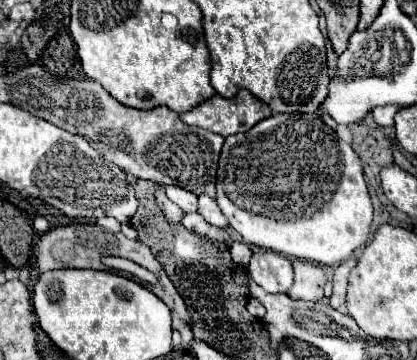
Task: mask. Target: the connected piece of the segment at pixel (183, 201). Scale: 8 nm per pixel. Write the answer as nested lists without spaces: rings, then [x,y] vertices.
[[[166,186],[164,190],[166,190],[166,196],[172,202],[176,202],[176,206],[180,206],[184,212],[196,212],[198,198],[192,192],[188,192],[184,188],[178,188],[178,186]]]

